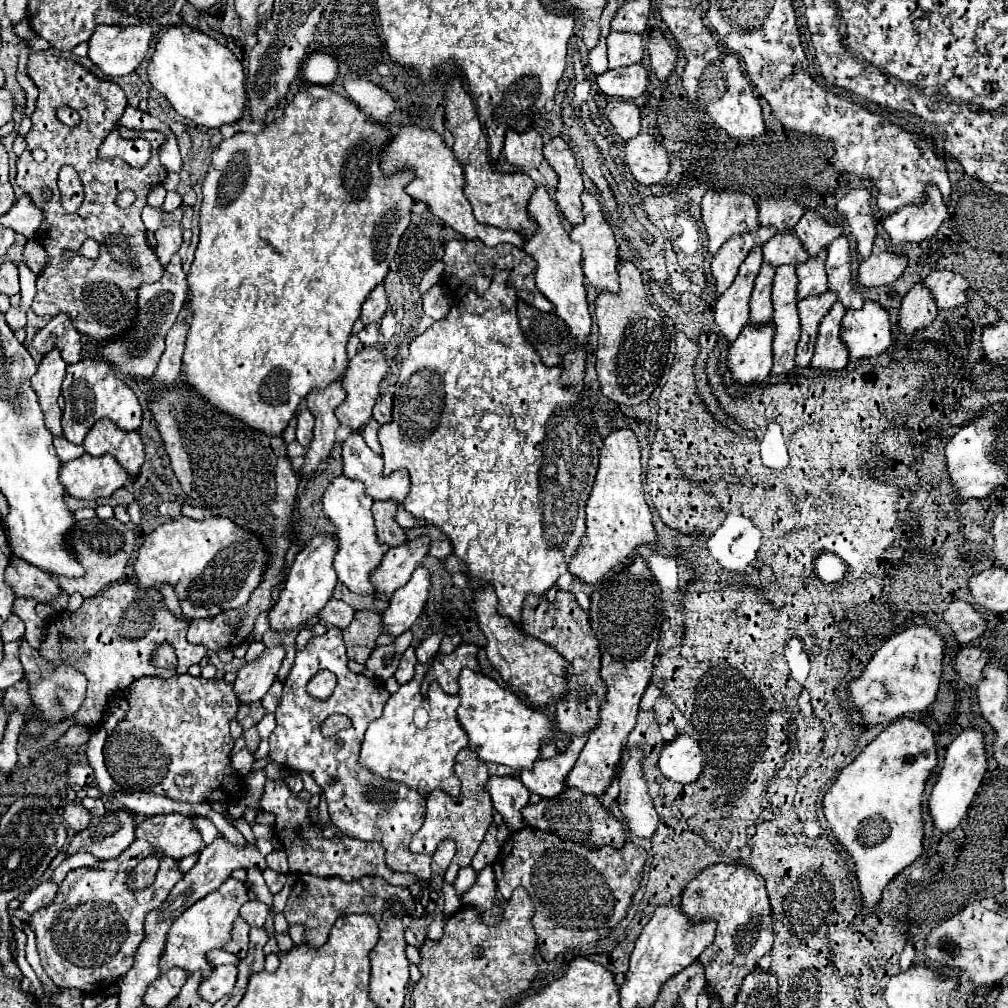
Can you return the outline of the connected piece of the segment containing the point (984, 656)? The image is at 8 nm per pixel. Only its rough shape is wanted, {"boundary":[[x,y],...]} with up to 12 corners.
{"boundary":[[966,645],[954,671],[966,685],[978,685],[988,663],[984,649]]}

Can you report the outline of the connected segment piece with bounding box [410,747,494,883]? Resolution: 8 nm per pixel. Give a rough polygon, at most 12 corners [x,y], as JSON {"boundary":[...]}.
{"boundary":[[466,747],[456,763],[462,793],[432,791],[410,851],[432,855],[454,839],[454,883],[492,823],[488,769]]}

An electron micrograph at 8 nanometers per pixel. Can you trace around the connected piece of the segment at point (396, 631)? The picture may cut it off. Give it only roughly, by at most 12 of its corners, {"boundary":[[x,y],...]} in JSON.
{"boundary":[[424,567],[394,591],[380,615],[382,633],[400,637],[428,597]]}

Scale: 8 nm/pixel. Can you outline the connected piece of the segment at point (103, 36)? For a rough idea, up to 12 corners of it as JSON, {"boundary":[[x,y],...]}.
{"boundary":[[102,25],[88,57],[104,75],[132,73],[148,53],[150,25]]}

